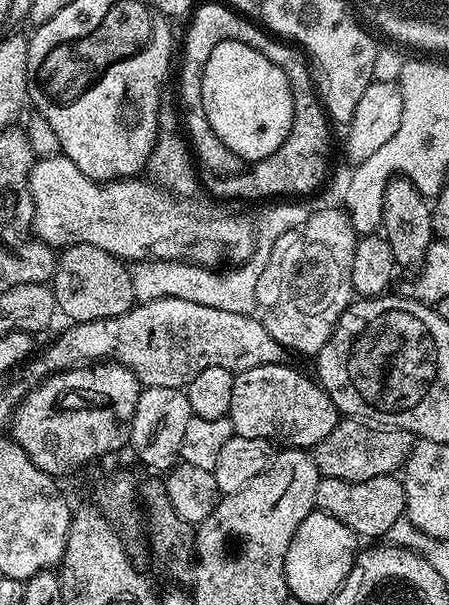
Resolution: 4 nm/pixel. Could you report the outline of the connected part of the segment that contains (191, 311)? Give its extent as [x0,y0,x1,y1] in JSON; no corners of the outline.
[26,298,285,390]

